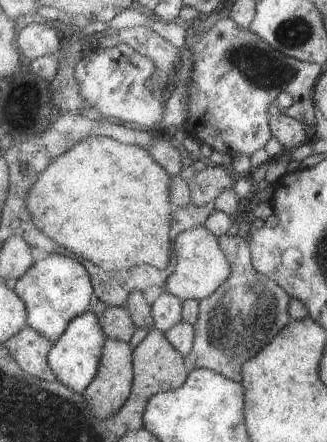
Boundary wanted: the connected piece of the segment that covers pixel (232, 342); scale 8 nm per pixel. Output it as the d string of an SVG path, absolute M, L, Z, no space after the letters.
M227 234L219 238L232 264L232 275L209 298L200 301L200 317L194 324L196 341L184 359L189 372L208 368L242 382L245 362L259 354L293 320L289 312L292 297L277 281L255 268L248 237Z

